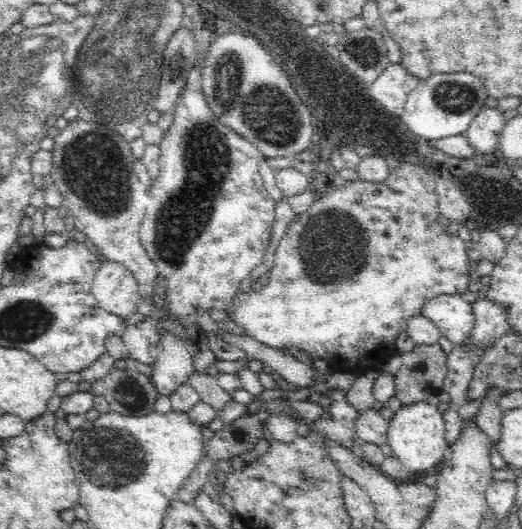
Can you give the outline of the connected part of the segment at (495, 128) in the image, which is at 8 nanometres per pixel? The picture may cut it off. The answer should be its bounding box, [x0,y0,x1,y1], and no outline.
[465,107,505,154]

